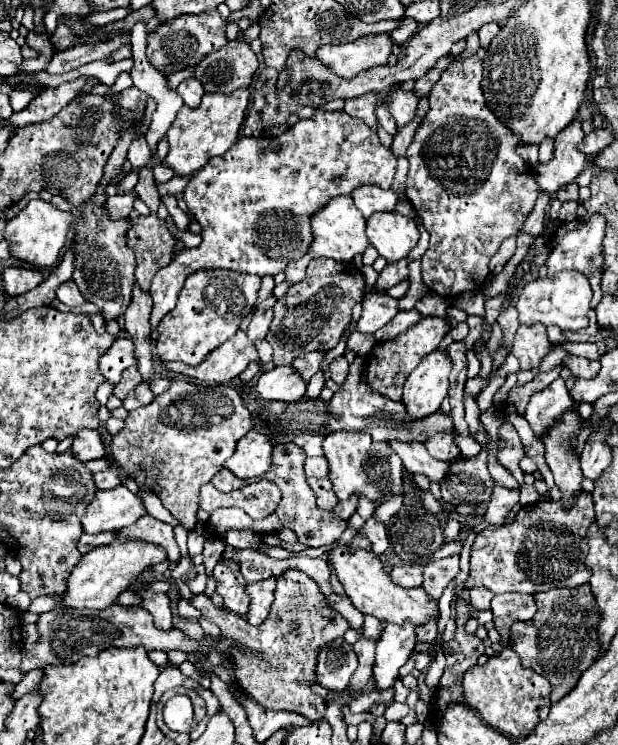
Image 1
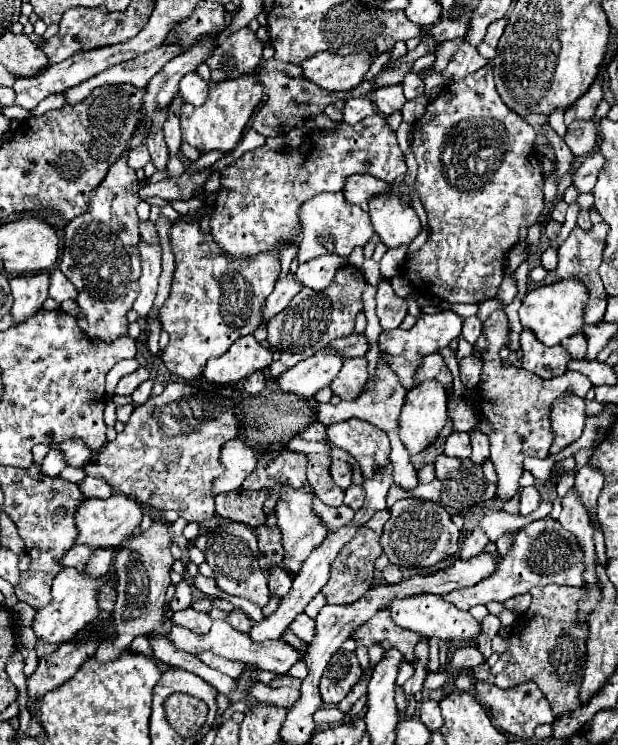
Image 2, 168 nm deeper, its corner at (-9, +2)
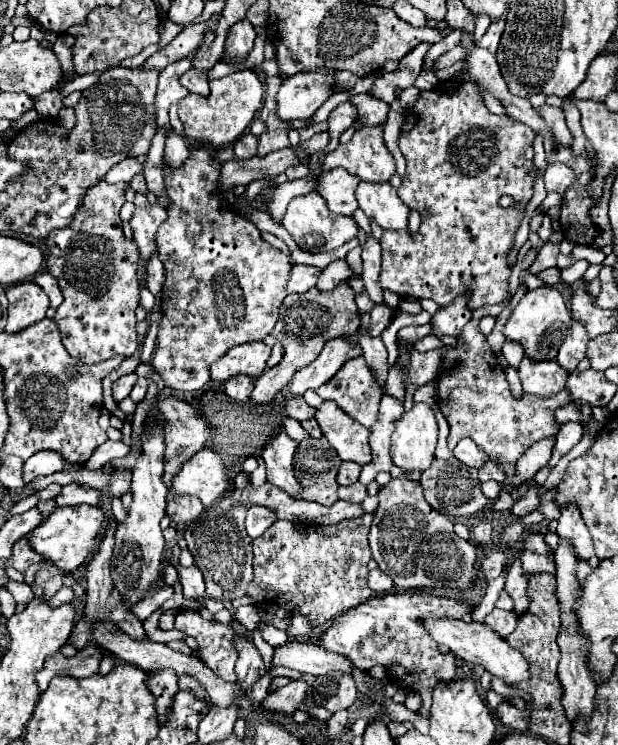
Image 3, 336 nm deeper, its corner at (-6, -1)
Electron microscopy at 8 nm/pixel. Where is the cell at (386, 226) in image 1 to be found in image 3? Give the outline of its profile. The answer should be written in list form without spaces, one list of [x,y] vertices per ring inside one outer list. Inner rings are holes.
[[[360,183],[356,189],[360,209],[382,229],[402,231],[408,227],[410,209],[400,201],[390,183]]]

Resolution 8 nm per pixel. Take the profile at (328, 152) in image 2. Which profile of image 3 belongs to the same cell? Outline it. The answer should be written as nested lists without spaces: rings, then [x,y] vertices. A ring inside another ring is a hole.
[[[378,125],[378,127],[358,127],[354,137],[346,145],[338,145],[332,153],[326,155],[326,159],[322,163],[322,175],[326,171],[330,171],[330,169],[344,167],[352,175],[358,175],[362,181],[388,183],[394,177],[394,173],[396,173],[396,161],[394,161],[392,153],[388,151],[382,135],[384,135],[384,125]]]

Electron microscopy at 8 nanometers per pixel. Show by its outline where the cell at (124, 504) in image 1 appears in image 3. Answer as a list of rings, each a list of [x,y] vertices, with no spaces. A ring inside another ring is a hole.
[[[90,505],[58,507],[44,523],[40,523],[28,535],[28,541],[30,547],[38,551],[44,559],[56,563],[66,571],[76,571],[90,561],[90,555],[94,555],[94,551],[98,551],[96,549],[100,543],[98,537],[104,531],[104,523],[106,523],[106,515],[102,513],[100,507],[90,507]]]

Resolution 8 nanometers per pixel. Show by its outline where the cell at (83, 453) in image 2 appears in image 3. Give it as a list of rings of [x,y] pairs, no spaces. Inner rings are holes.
[[[38,451],[24,463],[24,483],[30,483],[38,475],[52,475],[66,467],[66,459],[54,451]]]

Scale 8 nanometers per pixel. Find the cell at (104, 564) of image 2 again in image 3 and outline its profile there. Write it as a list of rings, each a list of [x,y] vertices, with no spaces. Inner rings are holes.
[[[63,586],[53,597],[48,601],[51,607],[58,607],[64,603],[71,603],[74,599],[72,587]]]

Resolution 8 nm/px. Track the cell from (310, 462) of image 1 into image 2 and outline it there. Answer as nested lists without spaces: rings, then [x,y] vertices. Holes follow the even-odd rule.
[[[333,460],[331,464],[331,476],[335,480],[335,484],[339,488],[349,488],[351,486],[351,478],[353,478],[353,470],[351,470],[351,464],[343,462],[343,460]]]

